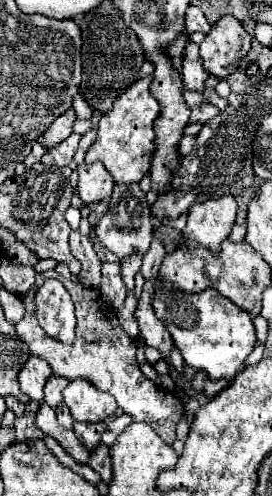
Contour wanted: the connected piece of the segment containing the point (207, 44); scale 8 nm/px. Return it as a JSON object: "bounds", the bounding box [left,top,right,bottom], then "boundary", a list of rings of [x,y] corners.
{"bounds":[201,16,251,78],"boundary":[[[225,16],[201,42],[201,58],[203,66],[209,74],[225,78],[233,70],[237,70],[239,62],[251,48],[251,36],[239,24],[237,18]]]}

